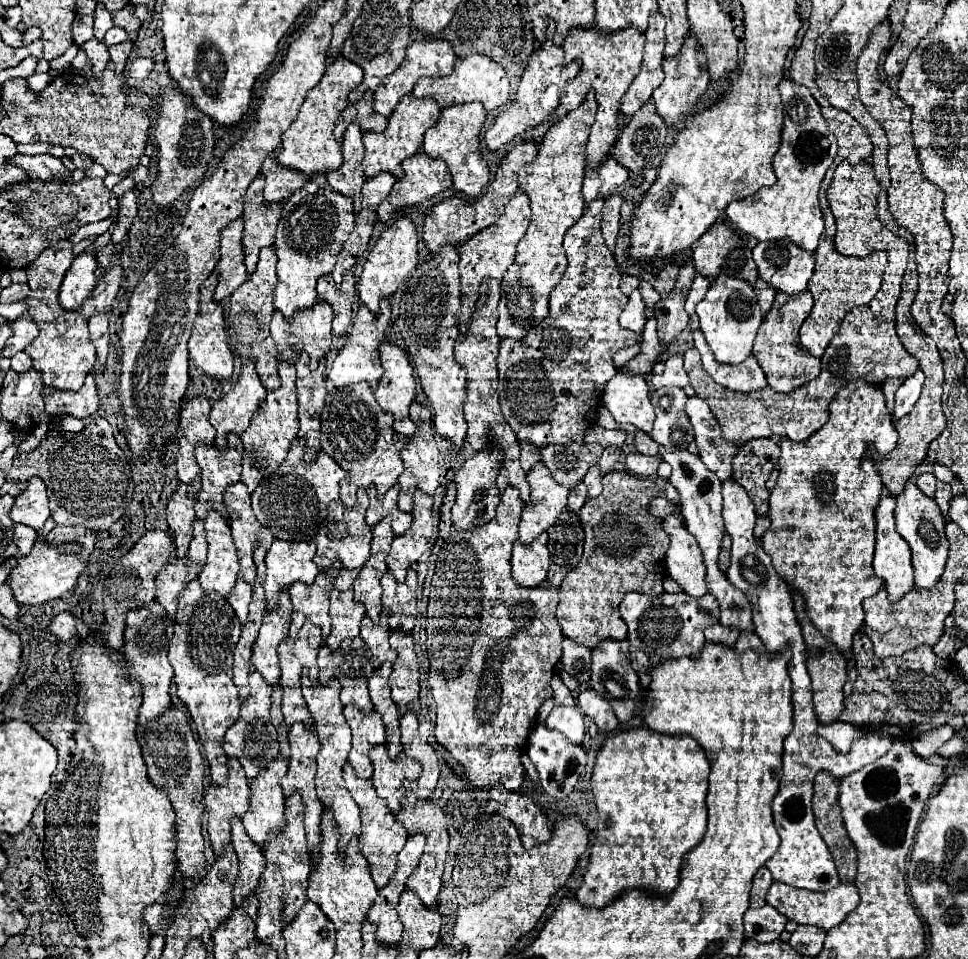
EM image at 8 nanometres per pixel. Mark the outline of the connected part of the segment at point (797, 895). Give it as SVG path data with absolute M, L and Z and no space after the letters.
M772 883L766 899L784 917L788 917L800 925L820 927L824 931L840 925L846 919L846 915L850 911L854 911L860 903L858 889L852 883L840 883L834 891L806 891L806 889L796 889L796 887L784 885L784 883Z

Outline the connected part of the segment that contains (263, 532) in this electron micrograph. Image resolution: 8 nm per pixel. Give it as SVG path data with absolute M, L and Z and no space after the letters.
M242 481L224 489L224 505L230 515L232 539L236 543L238 557L240 557L240 577L246 583L254 583L254 577L256 577L256 565L252 561L254 545L262 543L270 547L274 537L254 517L250 507L250 493Z

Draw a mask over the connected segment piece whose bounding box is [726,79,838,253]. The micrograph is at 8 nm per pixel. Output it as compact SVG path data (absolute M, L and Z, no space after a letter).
M782 79L780 95L784 101L782 145L772 161L778 181L774 187L762 187L754 195L730 203L726 207L726 215L732 223L738 225L738 229L756 237L758 241L790 239L798 247L814 253L818 247L818 239L824 231L818 189L824 173L836 157L838 145L836 137L828 129L826 119L822 117L820 105L816 103L808 87L798 85L792 79Z

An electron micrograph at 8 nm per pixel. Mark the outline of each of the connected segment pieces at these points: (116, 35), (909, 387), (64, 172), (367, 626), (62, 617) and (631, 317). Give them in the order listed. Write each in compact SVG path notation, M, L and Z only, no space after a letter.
M112 27L112 29L108 29L106 35L104 35L104 43L106 43L106 45L116 45L116 43L122 43L122 41L126 41L126 39L128 39L128 35L126 35L124 29L120 29L120 27Z
M920 369L902 383L902 387L896 393L896 405L894 405L894 417L896 419L900 419L912 411L912 407L920 399L922 385L924 385L924 373Z
M20 155L14 157L14 163L34 175L36 179L68 179L70 171L62 165L60 159L52 155Z
M385 610L380 617L380 621L372 621L368 617L362 619L360 625L360 637L364 639L364 643L370 647L372 651L372 665L374 669L378 669L384 661L396 661L396 651L390 647L388 643L388 635L390 635L390 627L388 627L389 611Z
M58 613L52 623L50 623L50 631L60 639L60 641L68 641L76 635L76 617L72 613Z
M638 289L632 291L630 297L628 297L628 303L626 303L626 307L624 307L622 315L620 315L620 325L638 335L642 334L647 321L644 309L646 309L646 305L644 305L644 301L640 297L640 291Z

